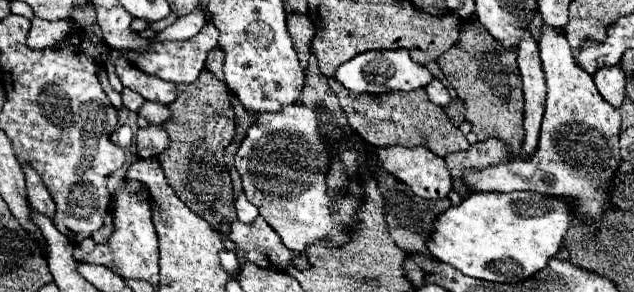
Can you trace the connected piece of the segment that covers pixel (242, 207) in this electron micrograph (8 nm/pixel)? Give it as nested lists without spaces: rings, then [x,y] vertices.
[[[238,194],[238,198],[236,198],[236,214],[238,214],[238,220],[250,222],[250,220],[254,220],[258,216],[258,210],[246,200],[244,194]]]

